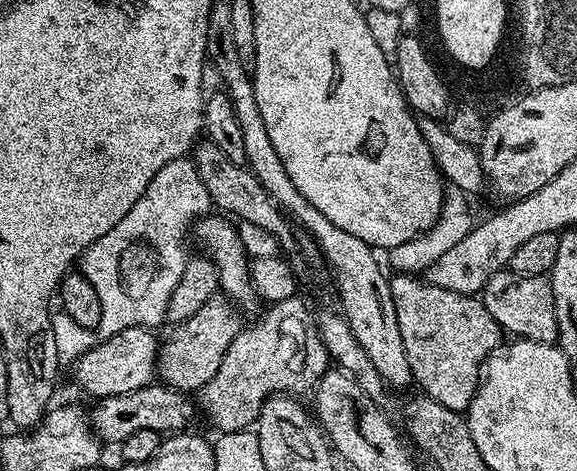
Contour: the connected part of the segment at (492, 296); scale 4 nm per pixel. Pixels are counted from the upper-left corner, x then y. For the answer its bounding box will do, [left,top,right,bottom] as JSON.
[480,269,557,344]

